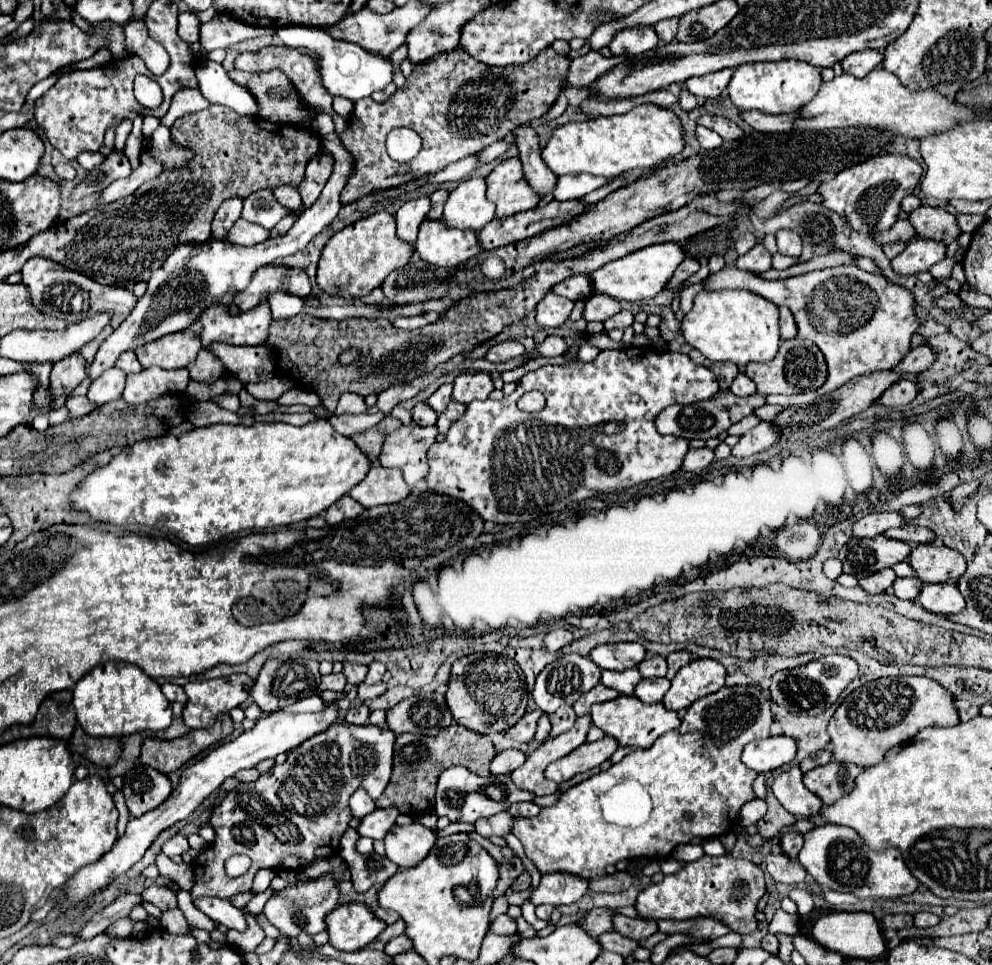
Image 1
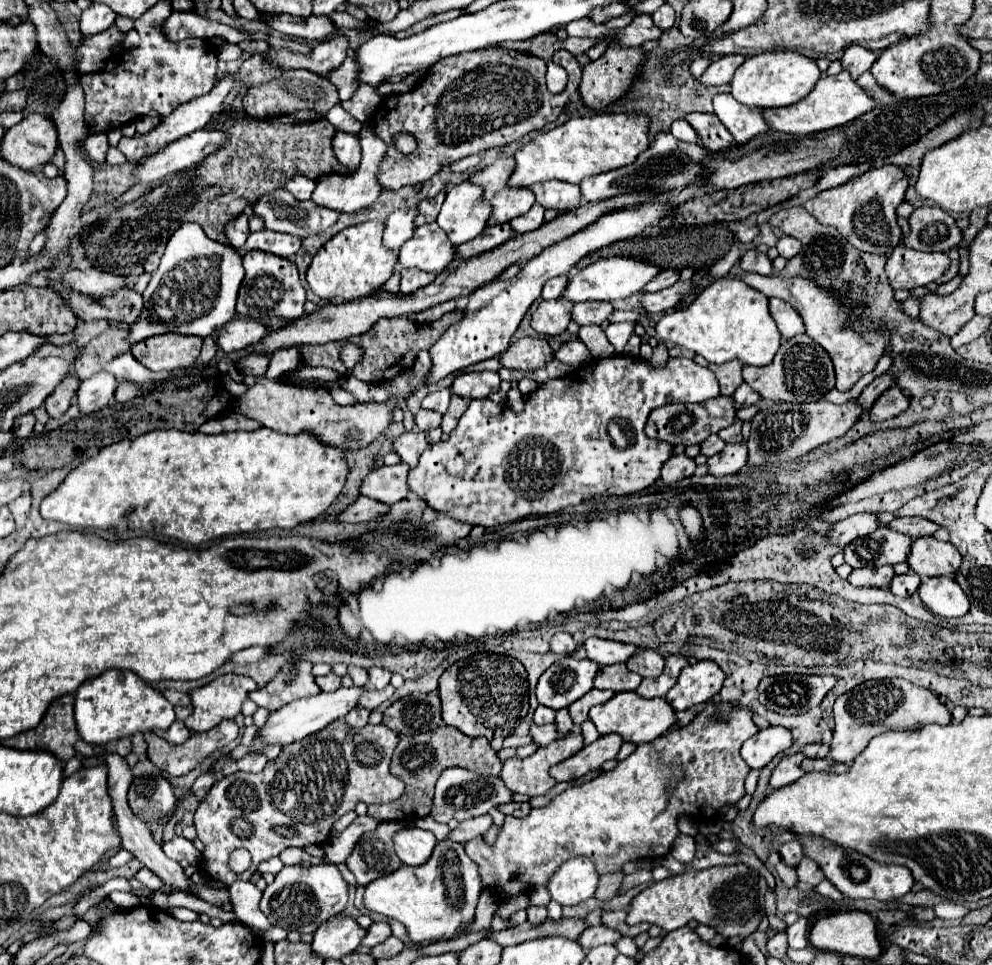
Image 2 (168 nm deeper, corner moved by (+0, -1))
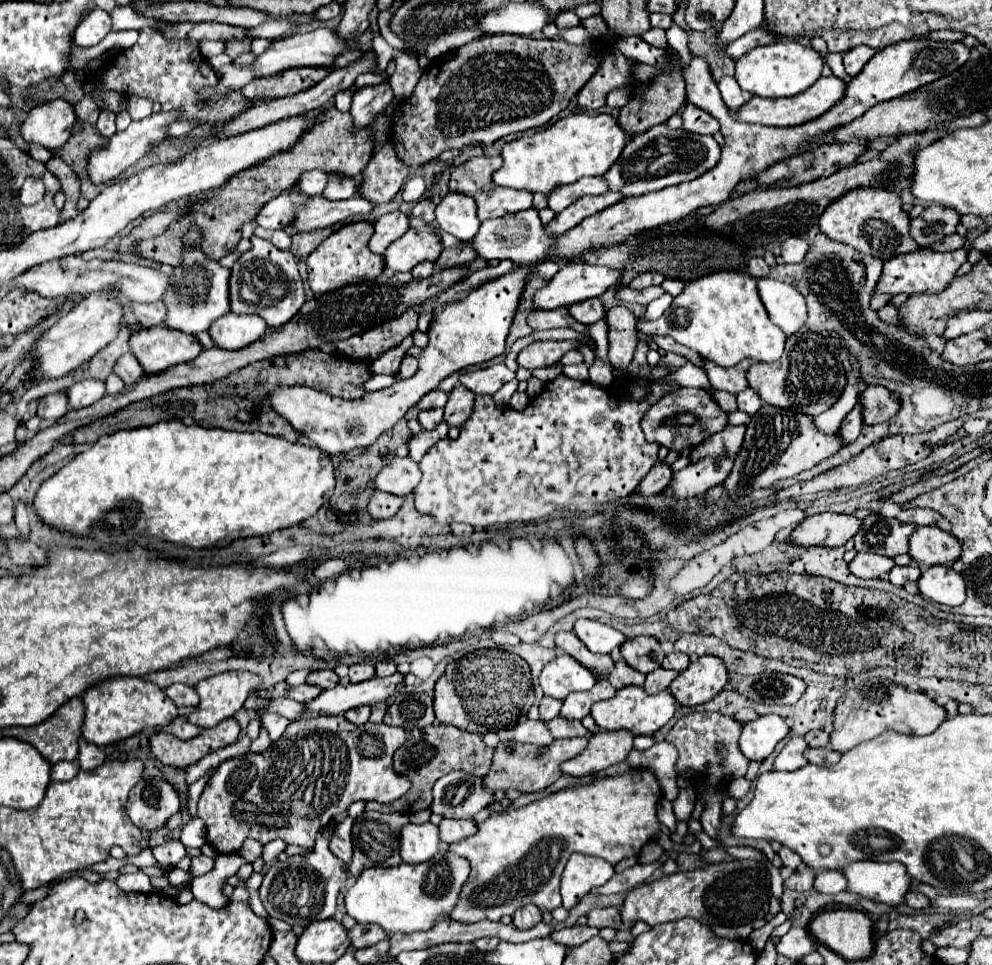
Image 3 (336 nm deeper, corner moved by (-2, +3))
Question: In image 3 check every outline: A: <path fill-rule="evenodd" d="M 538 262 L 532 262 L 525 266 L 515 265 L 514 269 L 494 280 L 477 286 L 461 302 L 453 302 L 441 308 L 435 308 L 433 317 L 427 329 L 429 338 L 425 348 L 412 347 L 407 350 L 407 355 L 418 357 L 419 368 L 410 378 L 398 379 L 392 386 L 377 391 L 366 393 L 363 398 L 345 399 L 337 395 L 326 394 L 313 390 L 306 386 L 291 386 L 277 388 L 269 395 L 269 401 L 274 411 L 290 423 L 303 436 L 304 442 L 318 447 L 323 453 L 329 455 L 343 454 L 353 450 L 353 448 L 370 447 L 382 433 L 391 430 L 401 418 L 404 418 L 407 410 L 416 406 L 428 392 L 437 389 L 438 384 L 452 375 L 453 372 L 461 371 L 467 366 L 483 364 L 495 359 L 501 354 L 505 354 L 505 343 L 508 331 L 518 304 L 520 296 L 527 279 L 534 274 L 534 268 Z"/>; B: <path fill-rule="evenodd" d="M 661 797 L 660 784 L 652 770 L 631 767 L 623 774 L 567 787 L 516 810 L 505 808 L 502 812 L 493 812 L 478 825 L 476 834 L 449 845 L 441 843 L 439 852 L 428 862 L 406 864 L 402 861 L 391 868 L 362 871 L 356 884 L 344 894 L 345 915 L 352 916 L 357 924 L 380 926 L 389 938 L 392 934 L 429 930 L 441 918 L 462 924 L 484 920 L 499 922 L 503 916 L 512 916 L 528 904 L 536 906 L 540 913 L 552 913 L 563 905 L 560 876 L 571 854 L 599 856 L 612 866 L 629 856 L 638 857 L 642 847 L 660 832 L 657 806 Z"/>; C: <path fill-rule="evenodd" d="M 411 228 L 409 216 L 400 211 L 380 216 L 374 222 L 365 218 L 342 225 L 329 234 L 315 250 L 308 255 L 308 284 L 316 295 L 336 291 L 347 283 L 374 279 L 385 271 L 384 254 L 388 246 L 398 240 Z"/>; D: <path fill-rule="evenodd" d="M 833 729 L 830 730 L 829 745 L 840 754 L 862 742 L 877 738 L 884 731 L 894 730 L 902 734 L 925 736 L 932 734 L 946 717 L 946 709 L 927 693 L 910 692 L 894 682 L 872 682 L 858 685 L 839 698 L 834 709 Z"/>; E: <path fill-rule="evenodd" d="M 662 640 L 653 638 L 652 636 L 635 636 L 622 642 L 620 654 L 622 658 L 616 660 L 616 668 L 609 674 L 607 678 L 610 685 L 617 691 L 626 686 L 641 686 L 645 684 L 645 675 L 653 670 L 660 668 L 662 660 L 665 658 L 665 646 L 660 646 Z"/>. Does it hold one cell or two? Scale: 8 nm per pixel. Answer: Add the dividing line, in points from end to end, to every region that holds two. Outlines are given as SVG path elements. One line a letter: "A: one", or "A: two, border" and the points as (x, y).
A: one
B: two, border (447, 845), (449, 852), (457, 853), (469, 865), (467, 878), (460, 886), (447, 917)
C: two, border (374, 222), (367, 247), (372, 252), (382, 255)
D: one
E: two, border (621, 658), (633, 667), (644, 675)

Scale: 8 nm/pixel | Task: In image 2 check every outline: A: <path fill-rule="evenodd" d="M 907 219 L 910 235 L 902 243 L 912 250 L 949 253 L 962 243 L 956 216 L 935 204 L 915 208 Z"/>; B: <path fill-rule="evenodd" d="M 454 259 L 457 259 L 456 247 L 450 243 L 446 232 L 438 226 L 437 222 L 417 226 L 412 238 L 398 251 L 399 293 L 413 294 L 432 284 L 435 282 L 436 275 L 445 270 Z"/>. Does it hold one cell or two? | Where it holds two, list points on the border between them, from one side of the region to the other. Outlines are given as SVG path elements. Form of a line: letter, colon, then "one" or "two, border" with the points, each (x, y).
A: one
B: two, border (400, 269), (403, 267), (418, 267), (425, 271), (431, 271), (435, 275)

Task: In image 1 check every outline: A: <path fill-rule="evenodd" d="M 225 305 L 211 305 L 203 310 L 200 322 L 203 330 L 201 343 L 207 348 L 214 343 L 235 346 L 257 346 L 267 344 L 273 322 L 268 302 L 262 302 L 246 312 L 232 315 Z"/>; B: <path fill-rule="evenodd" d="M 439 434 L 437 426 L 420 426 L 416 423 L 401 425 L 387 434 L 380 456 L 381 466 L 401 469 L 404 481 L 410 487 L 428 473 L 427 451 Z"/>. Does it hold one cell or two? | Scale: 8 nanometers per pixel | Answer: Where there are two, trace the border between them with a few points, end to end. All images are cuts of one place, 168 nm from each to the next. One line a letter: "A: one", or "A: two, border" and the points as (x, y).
A: one
B: one

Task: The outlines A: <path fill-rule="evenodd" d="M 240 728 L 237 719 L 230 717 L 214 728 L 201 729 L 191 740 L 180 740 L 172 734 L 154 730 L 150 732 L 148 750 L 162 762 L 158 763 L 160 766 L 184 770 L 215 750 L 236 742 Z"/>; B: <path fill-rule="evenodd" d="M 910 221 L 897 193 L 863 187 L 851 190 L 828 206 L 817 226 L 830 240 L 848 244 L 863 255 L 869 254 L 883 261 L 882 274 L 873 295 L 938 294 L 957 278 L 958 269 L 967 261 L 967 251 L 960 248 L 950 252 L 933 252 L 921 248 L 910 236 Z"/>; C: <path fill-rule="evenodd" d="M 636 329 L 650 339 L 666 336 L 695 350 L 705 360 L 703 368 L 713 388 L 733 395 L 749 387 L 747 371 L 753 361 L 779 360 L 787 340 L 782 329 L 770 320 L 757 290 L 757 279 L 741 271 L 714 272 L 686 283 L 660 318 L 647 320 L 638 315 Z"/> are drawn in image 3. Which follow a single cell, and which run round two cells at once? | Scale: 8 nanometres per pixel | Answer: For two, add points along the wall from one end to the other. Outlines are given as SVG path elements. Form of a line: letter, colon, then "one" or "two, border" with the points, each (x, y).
A: one
B: two, border (921, 248), (895, 255), (883, 261)
C: two, border (753, 360), (744, 358), (731, 366), (718, 365), (711, 360), (705, 361)

